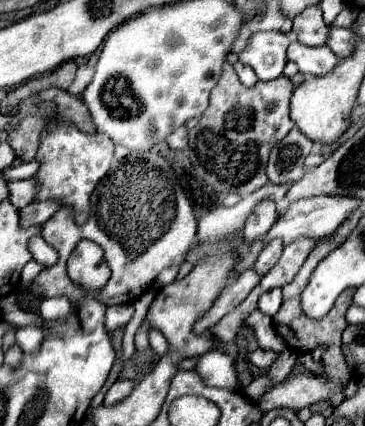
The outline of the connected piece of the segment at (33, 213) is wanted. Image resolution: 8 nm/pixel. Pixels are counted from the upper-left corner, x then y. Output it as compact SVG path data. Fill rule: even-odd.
M34 202L20 210L20 226L40 226L58 210L56 202Z

